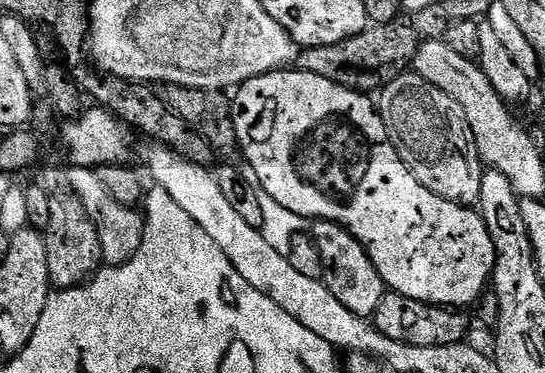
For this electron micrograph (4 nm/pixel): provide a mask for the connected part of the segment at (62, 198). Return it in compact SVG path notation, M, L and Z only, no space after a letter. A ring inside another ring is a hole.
M71 189L53 190L50 194L50 225L44 230L46 265L50 265L50 281L53 288L78 287L88 282L102 266L104 254L98 241L98 229L86 213L86 209Z

